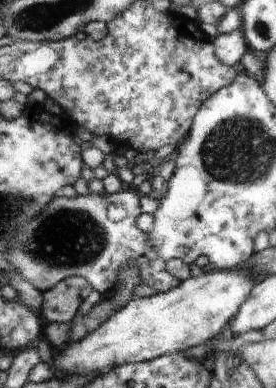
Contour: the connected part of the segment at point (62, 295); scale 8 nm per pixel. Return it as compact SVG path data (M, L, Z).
M84 277L65 278L55 287L42 293L41 315L50 322L71 323L75 315L78 314L79 306L92 289L92 285Z

